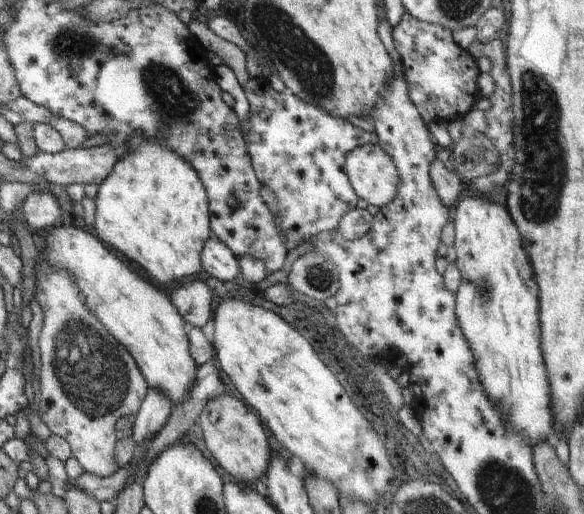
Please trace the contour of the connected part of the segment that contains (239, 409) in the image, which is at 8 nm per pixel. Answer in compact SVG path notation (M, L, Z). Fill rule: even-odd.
M222 394L210 400L197 417L197 424L202 428L208 450L230 476L251 486L266 475L272 452L268 443L270 436L256 412L242 400L236 399L232 394Z

